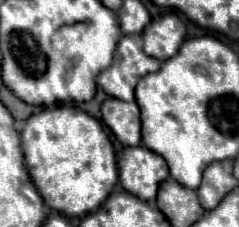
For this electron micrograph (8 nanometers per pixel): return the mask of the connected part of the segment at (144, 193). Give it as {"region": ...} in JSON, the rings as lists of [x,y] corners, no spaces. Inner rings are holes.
{"region":[[[145,146],[125,148],[119,158],[119,182],[121,186],[137,194],[145,202],[155,202],[157,188],[169,178],[169,168],[159,154],[153,154]]]}

